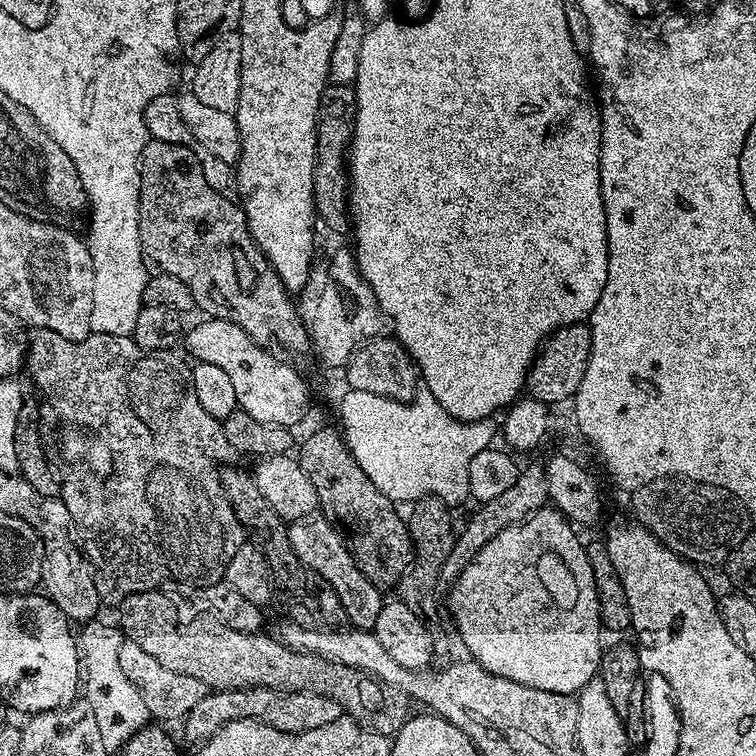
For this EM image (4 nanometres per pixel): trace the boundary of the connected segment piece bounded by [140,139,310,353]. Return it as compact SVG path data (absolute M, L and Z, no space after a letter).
M149 139L140 155L140 249L145 261L157 273L173 276L186 286L192 295L193 305L208 312L209 317L234 322L256 344L277 344L288 352L308 352L310 332L300 321L292 305L289 289L264 257L264 251L254 242L252 230L244 210L235 199L227 200L225 193L213 190L202 174L199 155L191 147Z

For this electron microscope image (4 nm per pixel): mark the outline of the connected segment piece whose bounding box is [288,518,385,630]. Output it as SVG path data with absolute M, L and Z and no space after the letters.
M327 518L316 519L293 520L288 524L288 537L290 546L294 546L294 554L298 554L298 558L306 567L317 572L322 578L326 578L326 582L330 582L330 586L342 602L344 615L351 627L375 629L378 614L385 603L380 597L381 589L377 588L374 582L370 582L370 578L362 574L362 570L358 570L340 529Z

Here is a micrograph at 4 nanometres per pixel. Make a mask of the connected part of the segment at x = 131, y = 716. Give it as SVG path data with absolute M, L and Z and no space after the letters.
M88 622L78 632L78 647L82 661L82 696L87 700L90 710L94 710L94 722L98 722L98 734L102 734L102 746L106 746L109 754L119 753L124 743L138 730L149 723L146 702L142 702L142 694L134 690L134 686L122 674L122 666L118 666L118 650L125 642L119 627L111 628L101 622Z

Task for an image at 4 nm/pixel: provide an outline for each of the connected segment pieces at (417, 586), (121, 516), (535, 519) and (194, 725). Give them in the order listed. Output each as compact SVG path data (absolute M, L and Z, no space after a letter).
M423 496L422 499L415 501L411 505L412 513L407 513L406 523L408 532L412 536L412 565L408 567L402 574L398 585L398 599L406 606L410 606L410 610L414 610L414 614L418 614L421 620L432 622L436 616L436 587L441 587L440 575L442 574L442 566L446 565L446 560L455 545L458 533L457 525L452 525L453 509L442 498L437 496Z
M32 328L26 336L26 372L32 375L37 390L44 395L44 405L41 403L38 408L40 438L44 441L44 451L48 453L58 473L59 499L62 501L63 511L70 521L80 551L88 561L96 589L105 605L116 606L135 592L159 589L167 580L185 580L188 584L202 586L221 583L230 558L234 558L234 554L238 554L240 547L246 543L246 530L238 522L236 511L233 510L228 495L220 484L218 465L224 461L219 460L233 455L232 447L226 442L224 425L210 414L206 414L206 409L202 402L198 402L198 394L194 390L189 361L184 361L182 357L175 356L176 354L172 350L151 352L138 346L131 336L115 336L101 332L89 334L84 340L67 340L62 338L62 334L54 334L54 330Z
M551 506L539 508L534 515L528 516L522 523L511 524L509 528L504 528L501 533L494 535L494 538L491 538L490 542L474 555L473 561L462 570L455 583L451 585L452 593L448 596L448 608L452 611L456 632L460 635L465 650L468 651L465 653L486 670L490 670L490 674L510 678L510 682L518 682L522 686L530 686L534 690L550 690L554 694L566 694L567 696L579 694L591 680L597 679L602 655L600 603L596 593L594 574L590 570L588 553L585 545L583 543L580 545L575 531L577 532L577 529L558 509Z
M221 688L209 691L208 696L184 717L182 727L192 746L199 746L221 726L235 720L260 720L266 726L274 726L274 730L305 732L318 730L318 726L330 726L330 722L341 719L341 716L338 702L334 702L334 698L322 698L322 694L279 692L273 688Z

